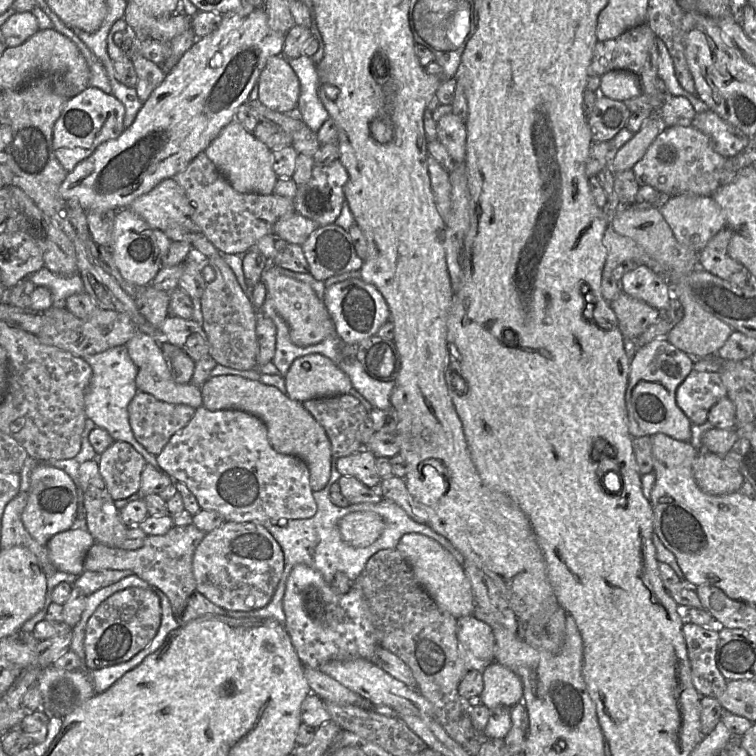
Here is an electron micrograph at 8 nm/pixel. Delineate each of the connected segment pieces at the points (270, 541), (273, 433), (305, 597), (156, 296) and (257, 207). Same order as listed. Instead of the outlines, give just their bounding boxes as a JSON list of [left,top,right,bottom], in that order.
[[192,522,285,611],[200,375,331,491],[283,564,380,669],[135,285,170,331],[175,152,295,255]]

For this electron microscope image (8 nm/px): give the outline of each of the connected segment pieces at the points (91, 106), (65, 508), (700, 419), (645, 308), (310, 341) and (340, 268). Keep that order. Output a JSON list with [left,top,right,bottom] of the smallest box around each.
[[53,86,125,173],[22,463,77,546],[676,356,727,425],[610,292,662,340],[261,264,335,347],[302,224,363,281]]

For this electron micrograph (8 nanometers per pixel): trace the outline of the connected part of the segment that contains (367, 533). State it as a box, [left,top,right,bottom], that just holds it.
[338,512,385,547]

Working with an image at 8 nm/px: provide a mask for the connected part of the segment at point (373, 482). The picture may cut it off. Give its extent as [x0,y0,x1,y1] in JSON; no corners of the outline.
[336,449,381,488]

